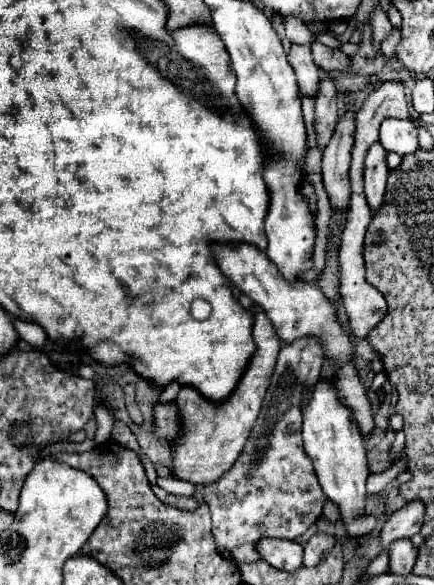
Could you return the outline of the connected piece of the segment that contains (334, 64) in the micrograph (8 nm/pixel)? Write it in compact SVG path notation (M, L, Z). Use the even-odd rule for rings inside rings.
M312 42L312 58L316 62L318 68L330 72L330 70L344 70L348 72L350 70L350 58L344 56L340 50L334 50L334 48L328 48L320 42Z

